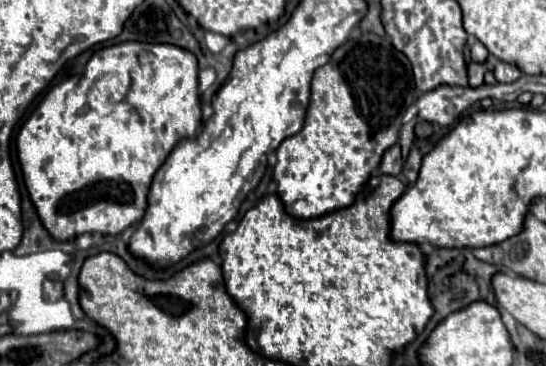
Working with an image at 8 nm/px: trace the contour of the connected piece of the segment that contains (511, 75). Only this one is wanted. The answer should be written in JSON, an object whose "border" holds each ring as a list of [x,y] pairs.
{"border":[[[495,61],[495,77],[497,77],[499,83],[513,83],[521,77],[521,71],[519,71],[517,65]]]}

